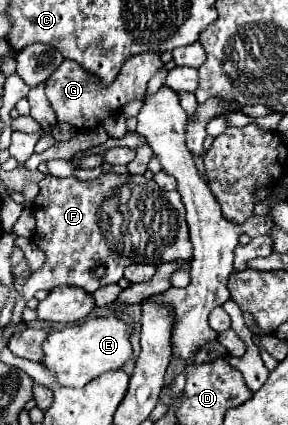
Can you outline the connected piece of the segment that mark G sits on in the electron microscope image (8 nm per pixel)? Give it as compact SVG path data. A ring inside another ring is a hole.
M153 53L135 55L133 59L127 59L123 63L117 79L113 83L105 85L97 77L90 75L85 69L81 69L79 63L65 59L57 67L57 71L53 71L53 75L45 81L45 93L47 93L47 99L49 99L55 115L57 115L57 121L67 121L77 129L93 129L105 117L119 113L119 109L125 103L135 101L135 99L143 99L149 79L155 75L155 71L161 65L163 63L161 63L159 55L153 55Z

